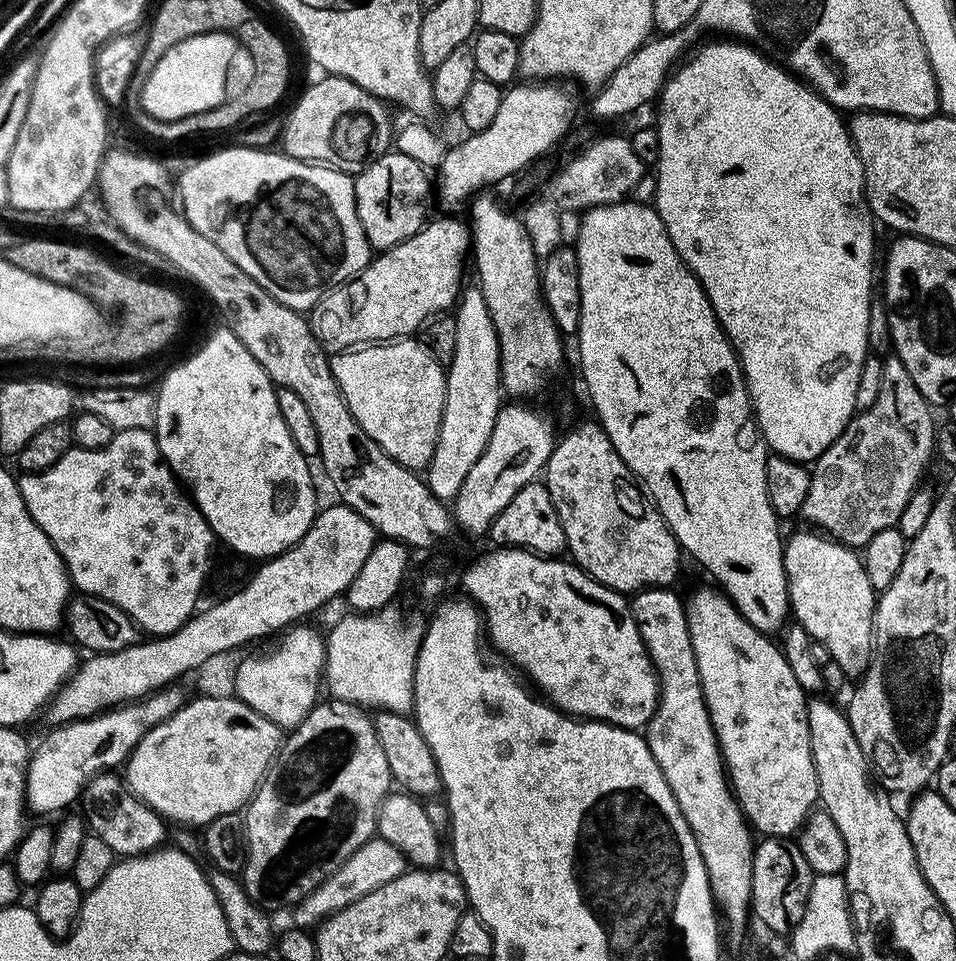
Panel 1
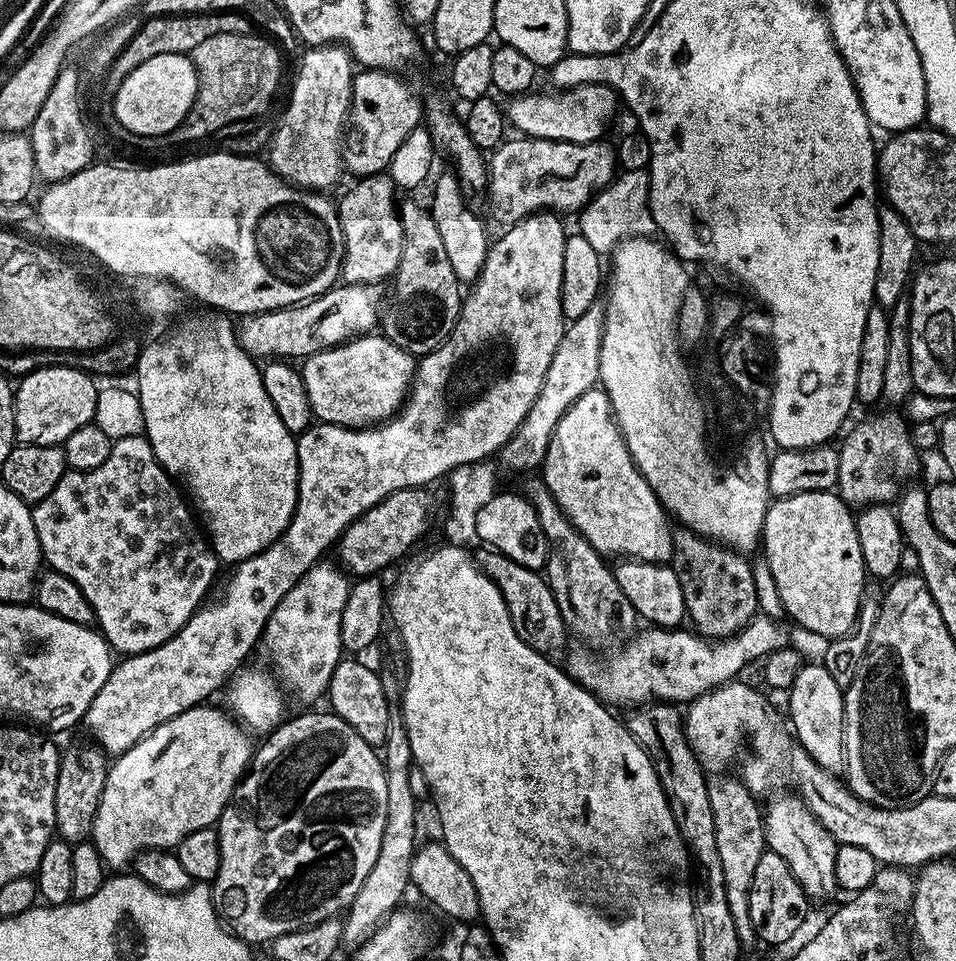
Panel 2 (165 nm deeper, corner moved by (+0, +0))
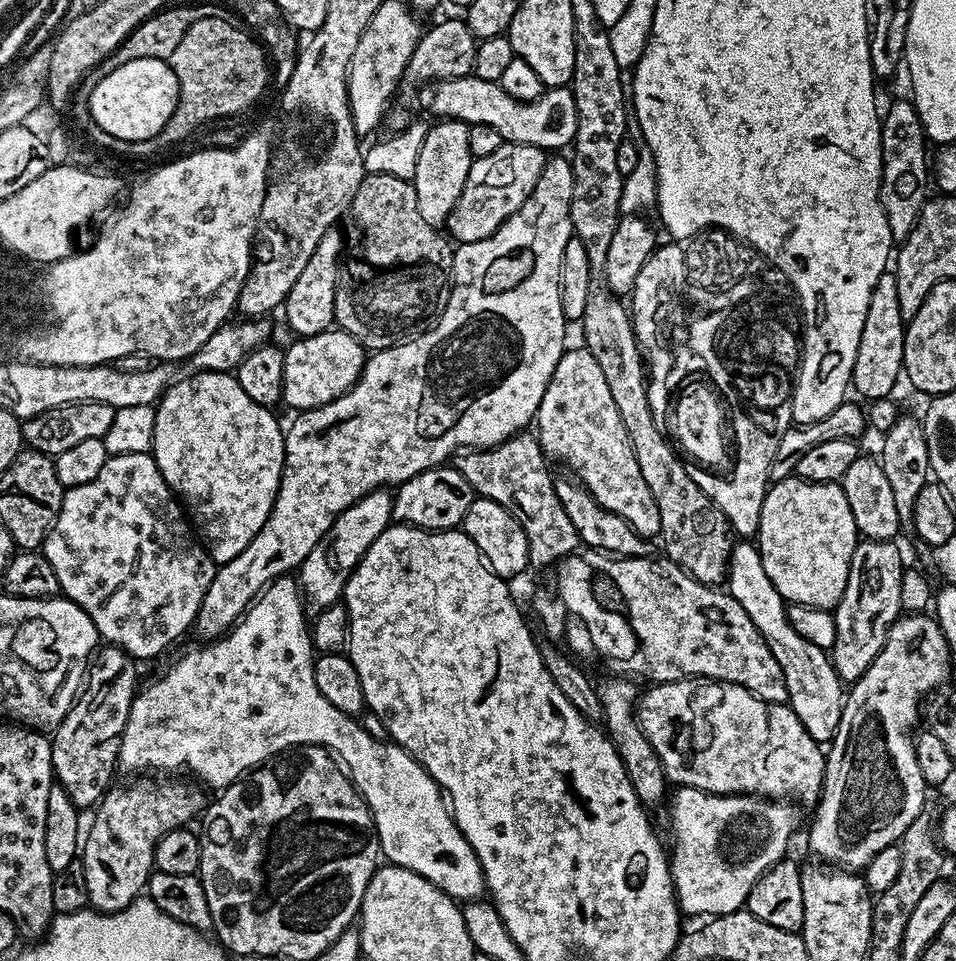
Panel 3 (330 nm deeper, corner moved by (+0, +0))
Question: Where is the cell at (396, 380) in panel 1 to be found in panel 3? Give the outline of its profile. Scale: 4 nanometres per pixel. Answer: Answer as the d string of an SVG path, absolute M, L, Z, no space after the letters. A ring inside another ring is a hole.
M329 330L313 336L301 336L293 341L292 345L284 348L284 395L282 400L285 405L288 403L290 407L296 408L295 410L320 408L324 404L334 402L341 394L350 391L360 379L360 375L364 373L366 349L350 334L339 330Z

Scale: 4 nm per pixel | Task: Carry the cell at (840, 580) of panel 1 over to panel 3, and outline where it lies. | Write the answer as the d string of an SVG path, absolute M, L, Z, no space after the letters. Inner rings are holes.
M793 474L786 480L775 481L769 487L766 498L762 502L758 547L760 557L762 558L762 566L766 566L766 574L769 576L770 582L774 582L778 594L788 604L805 604L806 606L814 606L815 608L835 609L836 603L842 598L842 590L846 590L846 578L850 574L850 558L854 554L857 543L858 533L854 526L854 514L850 514L850 506L846 503L846 494L840 488L839 483L819 484L818 482L802 480L799 476Z

